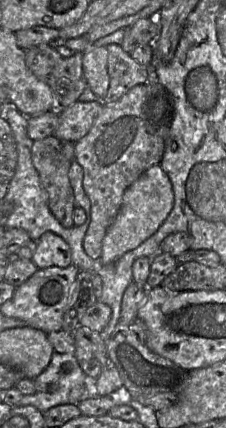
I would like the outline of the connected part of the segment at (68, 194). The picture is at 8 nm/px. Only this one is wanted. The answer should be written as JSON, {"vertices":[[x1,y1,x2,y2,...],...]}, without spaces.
{"vertices":[[54,136,33,141,32,163,48,194,48,207,65,228,74,226,74,192,69,181,72,162,62,152,63,142]]}

